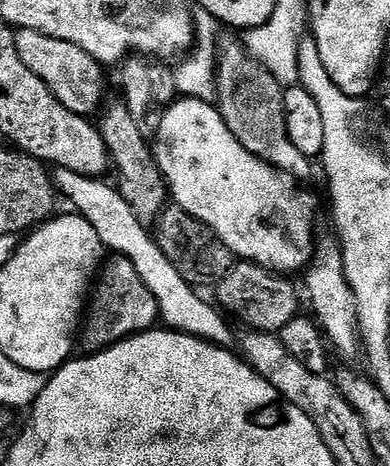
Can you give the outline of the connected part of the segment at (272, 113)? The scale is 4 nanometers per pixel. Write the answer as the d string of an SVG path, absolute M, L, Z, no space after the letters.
M226 42L222 47L219 45L216 50L216 95L218 94L216 105L220 116L224 124L228 124L228 132L232 132L232 136L236 136L236 140L240 140L240 144L244 144L248 152L252 152L252 156L264 160L295 180L303 180L302 178L309 176L312 162L304 156L304 152L300 152L300 148L296 148L296 144L292 144L288 136L288 124L284 116L284 87L276 80L276 76L272 76L266 63L255 55L254 59L249 54L251 51L243 46L238 42Z

